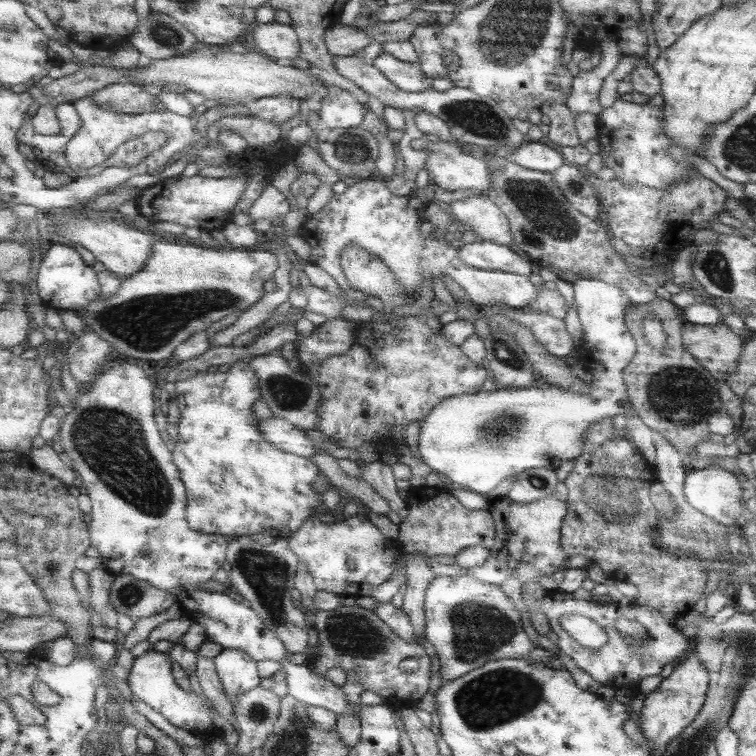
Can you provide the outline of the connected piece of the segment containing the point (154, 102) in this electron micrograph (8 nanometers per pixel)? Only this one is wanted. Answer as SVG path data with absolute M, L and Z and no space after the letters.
M111 84L95 94L95 102L105 110L121 114L145 114L159 110L159 98L135 84Z

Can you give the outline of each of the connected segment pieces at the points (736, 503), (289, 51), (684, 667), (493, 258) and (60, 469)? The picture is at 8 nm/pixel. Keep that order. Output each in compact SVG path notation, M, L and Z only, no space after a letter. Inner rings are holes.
M699 464L697 468L691 468L689 474L685 476L683 482L683 498L687 502L687 506L695 508L697 512L705 514L709 520L719 522L723 526L739 526L741 524L741 514L745 512L743 500L741 500L741 492L747 484L737 480L735 474L721 470L721 468L707 468L703 464Z
M275 22L267 26L257 26L253 32L255 46L263 56L269 56L279 64L293 64L295 58L303 58L301 40L293 26L283 26Z
M689 652L687 656L683 656L681 662L675 664L671 676L663 678L645 700L645 706L639 714L639 728L645 738L645 744L649 744L649 748L657 752L665 752L667 744L673 738L677 738L683 732L683 728L687 728L693 722L697 710L701 710L705 690L707 690L707 672L699 666L695 654Z
M483 240L463 246L461 260L477 270L511 272L511 274L521 274L521 276L533 274L529 260L521 258L517 252L513 252L507 246L497 246L493 242L483 242Z
M47 444L45 448L33 450L27 458L29 458L29 462L31 462L37 470L61 478L67 486L73 486L73 484L75 484L75 486L81 486L79 474L77 474L75 470L71 470L69 466L65 466L63 456L57 454L57 452L51 448L51 444Z

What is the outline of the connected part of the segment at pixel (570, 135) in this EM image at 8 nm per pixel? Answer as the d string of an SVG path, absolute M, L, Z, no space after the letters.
M547 102L541 112L551 118L549 124L549 136L545 142L553 144L555 148L565 148L565 146L579 146L579 136L575 130L575 112L567 104L555 104Z

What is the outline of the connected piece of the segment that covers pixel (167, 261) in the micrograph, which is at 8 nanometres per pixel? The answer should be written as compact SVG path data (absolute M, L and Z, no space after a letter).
M155 238L151 258L145 264L145 268L129 278L123 280L121 290L113 296L99 296L99 300L87 304L85 308L73 310L77 318L81 318L81 324L85 330L93 330L101 338L109 340L109 344L115 348L115 352L127 356L127 360L165 360L173 358L177 348L183 346L193 334L205 332L211 324L221 322L225 316L247 312L251 306L255 306L263 296L263 288L267 282L273 282L277 270L279 270L279 258L273 252L247 252L247 250L235 250L235 248L219 248L211 250L207 246L183 246L167 240Z

